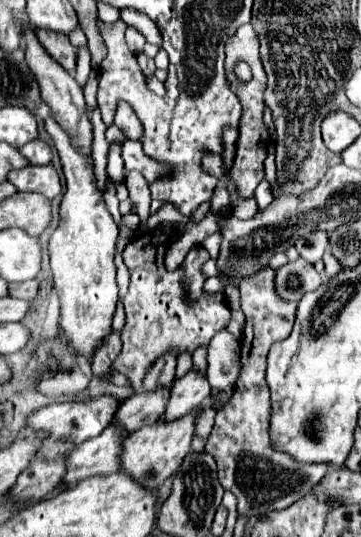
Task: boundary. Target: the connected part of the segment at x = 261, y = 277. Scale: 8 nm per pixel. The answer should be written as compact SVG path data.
M264 269L258 275L240 283L242 311L246 315L246 327L242 335L242 371L236 381L232 401L218 411L214 429L206 441L206 453L218 463L218 479L224 489L232 491L238 499L238 513L246 517L260 517L270 507L288 507L300 497L308 495L320 479L326 475L326 465L298 463L286 453L274 451L268 437L270 419L270 389L266 385L266 355L272 343L282 341L290 335L294 325L296 303L286 303L274 293L274 271Z

